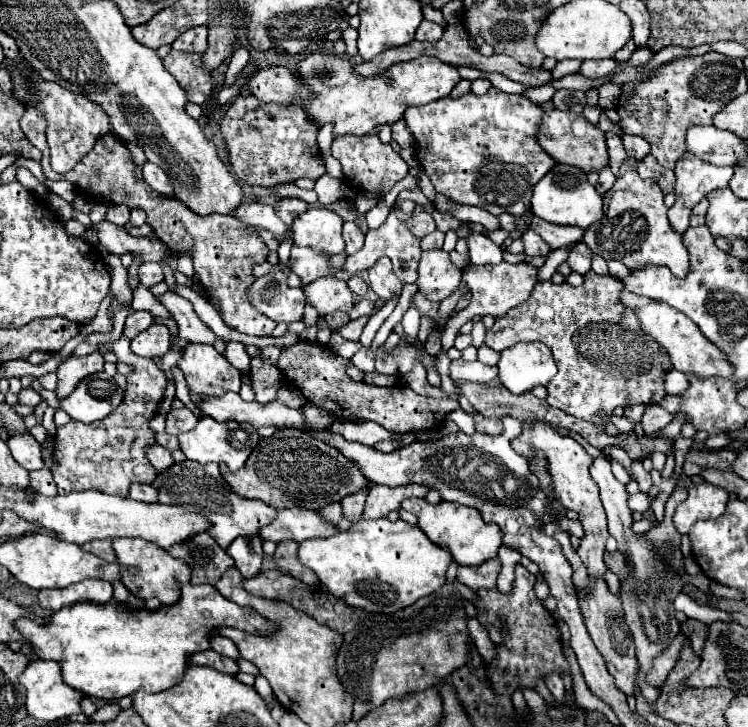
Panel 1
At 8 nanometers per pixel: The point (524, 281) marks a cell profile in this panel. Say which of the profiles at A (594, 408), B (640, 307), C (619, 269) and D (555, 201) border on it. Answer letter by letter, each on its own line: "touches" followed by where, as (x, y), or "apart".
A: touches (519, 305)
B: apart
C: apart
D: apart

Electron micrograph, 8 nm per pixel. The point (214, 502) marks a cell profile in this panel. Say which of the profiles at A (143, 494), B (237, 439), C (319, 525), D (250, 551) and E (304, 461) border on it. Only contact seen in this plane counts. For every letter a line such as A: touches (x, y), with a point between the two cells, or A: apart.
A: touches (156, 490)
B: touches (201, 462)
C: touches (269, 522)
D: touches (241, 536)
E: touches (239, 494)

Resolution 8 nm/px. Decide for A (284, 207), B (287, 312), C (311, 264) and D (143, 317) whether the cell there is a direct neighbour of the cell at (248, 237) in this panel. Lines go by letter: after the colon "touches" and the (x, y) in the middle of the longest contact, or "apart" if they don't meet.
A: apart
B: touches (256, 308)
C: apart
D: apart

